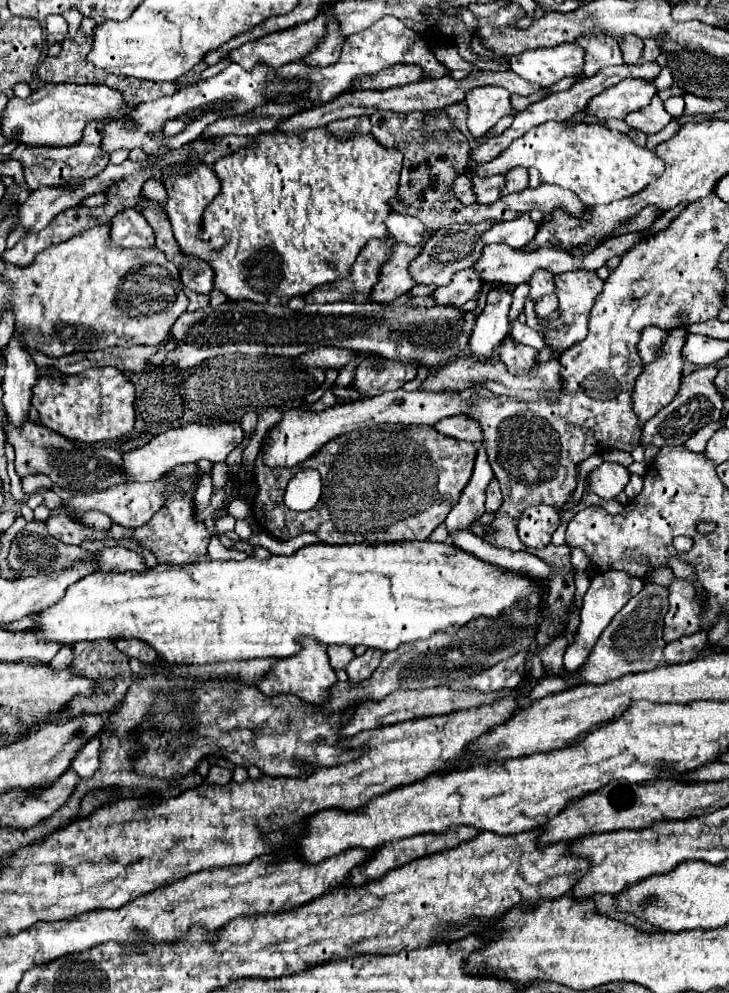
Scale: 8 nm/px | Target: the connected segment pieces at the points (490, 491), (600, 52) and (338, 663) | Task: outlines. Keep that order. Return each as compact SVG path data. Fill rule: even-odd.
M493 480L487 488L487 502L485 502L485 508L487 512L497 512L497 508L501 506L501 490L499 490L499 484L497 480Z
M581 36L577 40L581 48L585 48L585 70L583 74L595 76L599 70L605 70L609 66L623 64L623 58L619 54L619 46L613 38L607 36Z
M329 646L327 654L329 654L329 664L333 668L345 668L345 664L349 664L355 658L349 646Z

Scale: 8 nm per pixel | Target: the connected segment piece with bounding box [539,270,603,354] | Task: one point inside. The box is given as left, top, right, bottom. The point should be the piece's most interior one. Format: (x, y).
(576, 291)

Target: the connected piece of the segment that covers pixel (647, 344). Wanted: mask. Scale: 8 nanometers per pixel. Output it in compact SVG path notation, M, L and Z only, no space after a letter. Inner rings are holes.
M649 326L649 328L645 328L645 332L641 332L641 340L637 344L637 352L639 352L643 364L649 364L649 362L655 360L657 350L661 348L665 336L667 336L665 330L661 330L657 326Z

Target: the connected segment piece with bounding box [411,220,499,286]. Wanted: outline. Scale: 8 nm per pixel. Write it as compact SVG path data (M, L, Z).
M485 220L481 224L453 224L449 228L437 230L423 244L423 250L417 256L417 260L411 262L411 274L417 280L417 284L443 286L443 284L451 282L455 272L459 272L463 268L471 268L473 260L477 260L477 256L481 256L481 248L485 248L485 244L481 244L481 232L489 230L491 224L497 224L497 222L499 220Z

